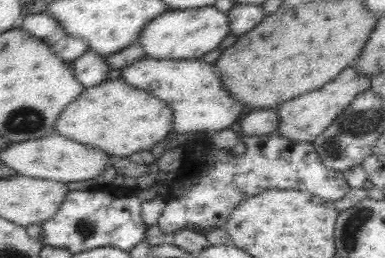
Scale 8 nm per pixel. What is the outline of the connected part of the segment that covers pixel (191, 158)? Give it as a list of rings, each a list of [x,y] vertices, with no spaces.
[[[277,133],[261,136],[242,134],[241,141],[244,142],[245,152],[239,156],[233,156],[230,150],[215,149],[208,140],[194,140],[184,147],[184,159],[176,176],[168,182],[169,190],[164,196],[166,198],[165,209],[158,219],[157,225],[162,232],[173,236],[174,232],[186,229],[188,225],[194,229],[198,227],[223,228],[230,213],[236,209],[236,205],[240,205],[247,197],[269,189],[310,192],[328,203],[335,203],[342,199],[351,189],[342,171],[330,169],[322,163],[314,149],[313,142],[292,141]]]

